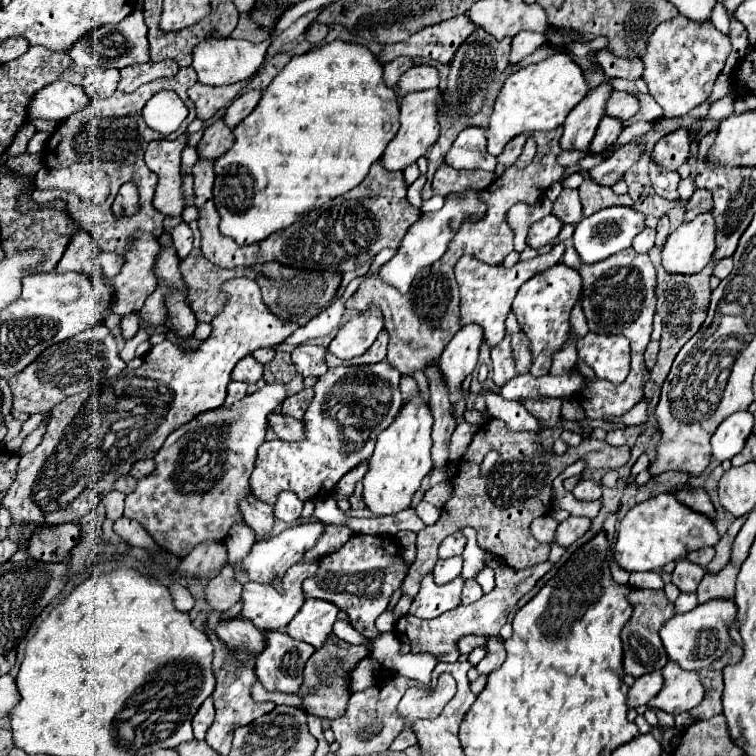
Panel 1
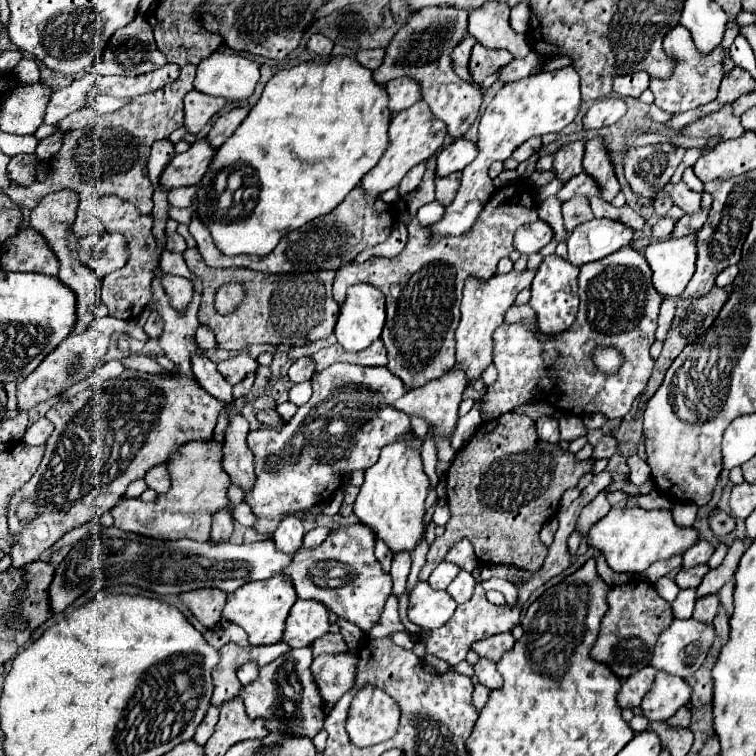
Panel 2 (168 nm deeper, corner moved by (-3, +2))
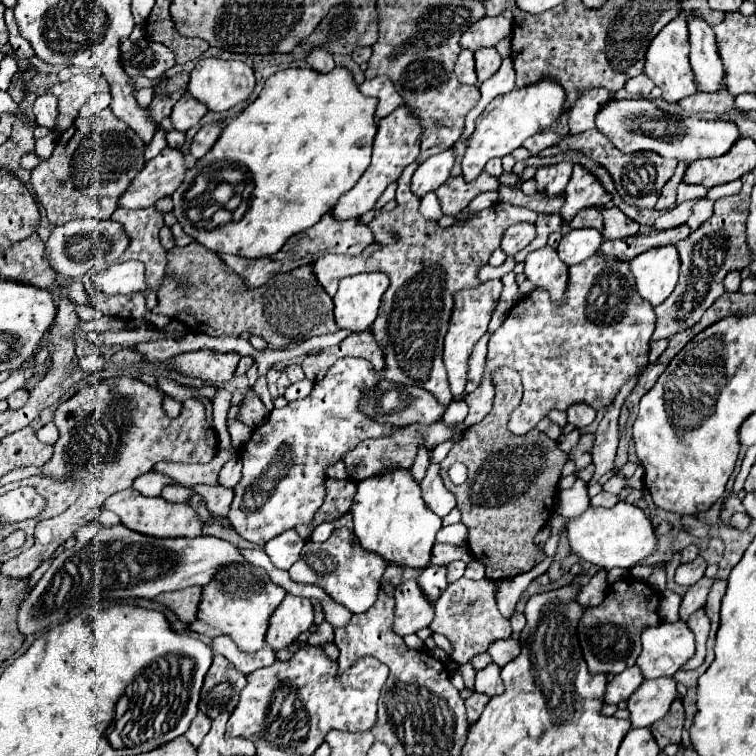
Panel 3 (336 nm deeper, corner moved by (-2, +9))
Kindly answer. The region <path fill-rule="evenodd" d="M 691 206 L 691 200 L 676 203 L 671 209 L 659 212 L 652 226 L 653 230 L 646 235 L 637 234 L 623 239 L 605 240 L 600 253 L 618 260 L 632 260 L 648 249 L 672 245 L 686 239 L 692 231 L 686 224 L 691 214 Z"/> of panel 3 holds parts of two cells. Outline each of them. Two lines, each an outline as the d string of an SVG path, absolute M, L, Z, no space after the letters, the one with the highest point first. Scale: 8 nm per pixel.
M689 200L679 204L676 203L671 209L659 212L659 216L652 226L653 230L664 231L686 224L686 220L691 214L691 206L693 206L693 202Z
M682 224L664 231L651 230L649 233L632 235L623 239L605 240L601 254L618 260L632 260L634 257L648 249L672 245L690 235L690 226Z

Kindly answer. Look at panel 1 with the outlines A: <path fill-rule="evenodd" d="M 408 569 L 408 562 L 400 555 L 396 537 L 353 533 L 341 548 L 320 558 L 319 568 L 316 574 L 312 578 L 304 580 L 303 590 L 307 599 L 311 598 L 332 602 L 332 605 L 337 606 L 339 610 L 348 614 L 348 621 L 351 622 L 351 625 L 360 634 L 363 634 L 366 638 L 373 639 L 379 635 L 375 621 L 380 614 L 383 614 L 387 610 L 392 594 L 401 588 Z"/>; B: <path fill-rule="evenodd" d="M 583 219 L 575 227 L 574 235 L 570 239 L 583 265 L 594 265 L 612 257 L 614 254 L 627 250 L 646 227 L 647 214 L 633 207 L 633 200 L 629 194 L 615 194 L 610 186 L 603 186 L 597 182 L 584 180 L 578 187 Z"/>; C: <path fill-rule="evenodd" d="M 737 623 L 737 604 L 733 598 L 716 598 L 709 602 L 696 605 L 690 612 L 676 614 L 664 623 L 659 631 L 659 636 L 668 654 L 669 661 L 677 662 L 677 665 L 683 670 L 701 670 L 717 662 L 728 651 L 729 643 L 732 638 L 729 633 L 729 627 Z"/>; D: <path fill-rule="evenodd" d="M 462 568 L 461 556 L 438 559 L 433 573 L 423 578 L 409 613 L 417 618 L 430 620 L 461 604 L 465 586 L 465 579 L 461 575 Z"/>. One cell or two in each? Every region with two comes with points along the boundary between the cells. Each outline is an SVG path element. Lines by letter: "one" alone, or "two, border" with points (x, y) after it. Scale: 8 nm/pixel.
A: one
B: two, border (632, 206), (610, 205), (583, 217)
C: one
D: two, border (433, 573), (432, 577), (437, 584), (443, 584), (458, 574), (460, 575)

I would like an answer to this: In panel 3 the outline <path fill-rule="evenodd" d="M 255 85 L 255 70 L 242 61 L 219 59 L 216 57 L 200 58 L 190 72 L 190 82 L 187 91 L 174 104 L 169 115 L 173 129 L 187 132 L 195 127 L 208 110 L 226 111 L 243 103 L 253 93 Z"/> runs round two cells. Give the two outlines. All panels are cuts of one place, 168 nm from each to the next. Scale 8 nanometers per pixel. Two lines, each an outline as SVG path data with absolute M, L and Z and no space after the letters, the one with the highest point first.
M216 57L200 58L190 72L188 92L198 102L208 106L208 110L226 111L238 104L243 103L253 93L255 85L255 70L242 61L219 59Z
M187 90L180 96L180 100L174 104L172 114L169 117L173 129L187 132L188 129L195 127L207 112L208 106L198 102Z

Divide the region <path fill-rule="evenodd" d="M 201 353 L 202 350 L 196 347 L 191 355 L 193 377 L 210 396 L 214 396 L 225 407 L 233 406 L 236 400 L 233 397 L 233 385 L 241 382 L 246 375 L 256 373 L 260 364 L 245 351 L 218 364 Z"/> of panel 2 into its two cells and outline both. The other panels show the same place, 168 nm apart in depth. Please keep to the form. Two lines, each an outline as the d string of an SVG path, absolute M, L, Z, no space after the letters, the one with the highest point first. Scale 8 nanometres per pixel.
M196 347L191 355L190 364L192 366L193 377L210 396L223 403L225 407L233 406L233 385L224 380L223 376L217 371L217 364L211 362L208 357L201 354L202 350Z
M242 351L235 358L219 362L217 364L217 371L219 371L220 376L223 376L224 380L234 385L241 382L246 375L256 373L259 366L260 364L254 358L251 358L247 352Z

